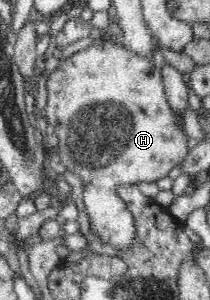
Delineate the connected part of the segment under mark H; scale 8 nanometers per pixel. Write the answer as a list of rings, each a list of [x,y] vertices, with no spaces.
[[[95,40],[91,45],[83,50],[73,50],[73,54],[69,54],[68,58],[60,58],[58,66],[53,66],[53,70],[49,70],[49,74],[45,74],[45,102],[44,117],[49,125],[53,126],[53,130],[58,136],[58,147],[54,153],[58,154],[62,164],[75,175],[83,177],[84,184],[84,204],[86,212],[90,219],[90,226],[94,230],[96,236],[100,236],[105,243],[117,246],[120,250],[129,250],[129,246],[133,246],[133,242],[137,241],[137,231],[135,231],[135,219],[129,214],[126,206],[115,197],[117,187],[125,183],[138,184],[140,182],[157,182],[159,178],[165,178],[175,168],[177,164],[187,156],[187,138],[181,125],[177,123],[177,116],[173,113],[173,108],[169,105],[168,98],[165,94],[164,83],[162,82],[162,74],[160,68],[153,68],[152,59],[138,55],[135,51],[130,51],[121,43],[112,43],[111,41]]]

